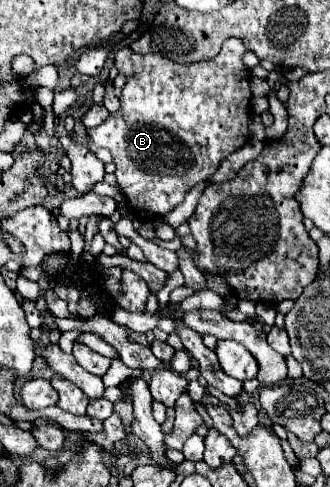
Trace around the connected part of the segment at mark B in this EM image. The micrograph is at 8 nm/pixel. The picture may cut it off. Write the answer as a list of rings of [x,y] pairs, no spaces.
[[[230,37],[214,59],[196,65],[178,65],[162,55],[136,55],[130,47],[122,47],[116,53],[114,67],[126,77],[120,111],[98,127],[88,129],[88,139],[98,147],[110,149],[116,163],[116,179],[128,197],[132,213],[140,217],[160,217],[172,211],[196,183],[212,175],[230,153],[248,141],[252,93],[250,69],[242,61],[246,51],[248,49],[240,39]]]

